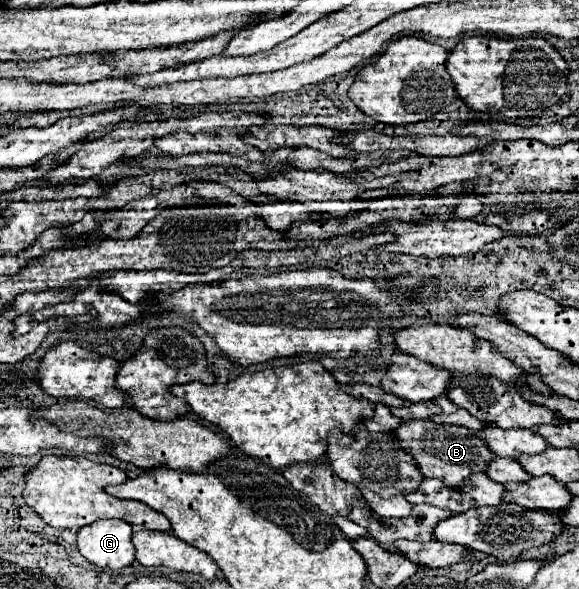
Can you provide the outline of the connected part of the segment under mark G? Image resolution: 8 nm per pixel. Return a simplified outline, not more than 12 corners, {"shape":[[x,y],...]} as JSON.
{"shape":[[98,520],[78,530],[80,554],[120,570],[136,558],[132,526]]}

